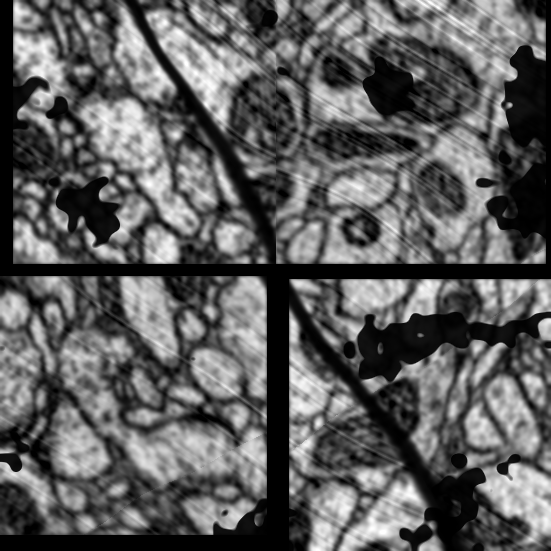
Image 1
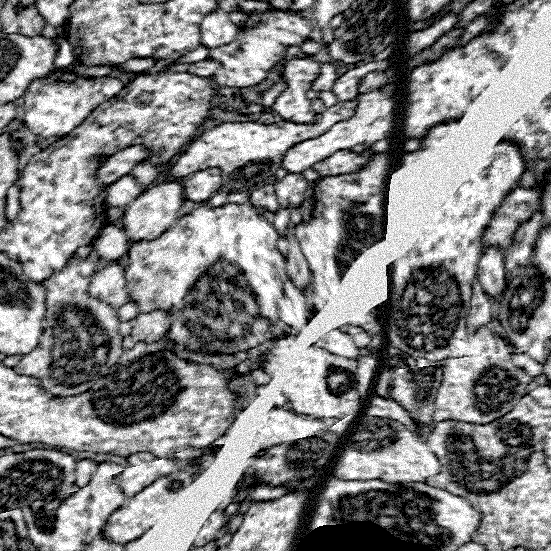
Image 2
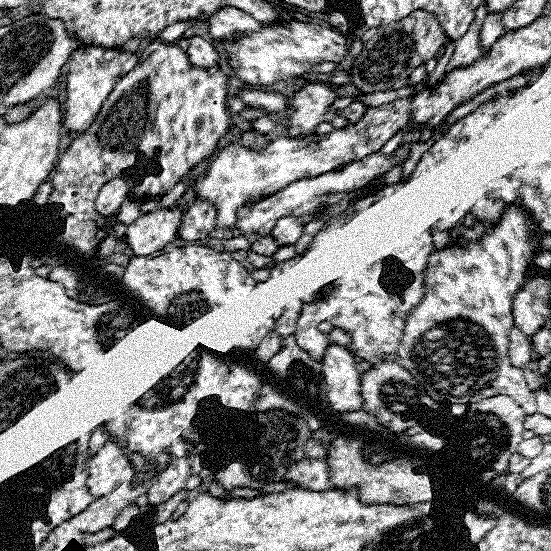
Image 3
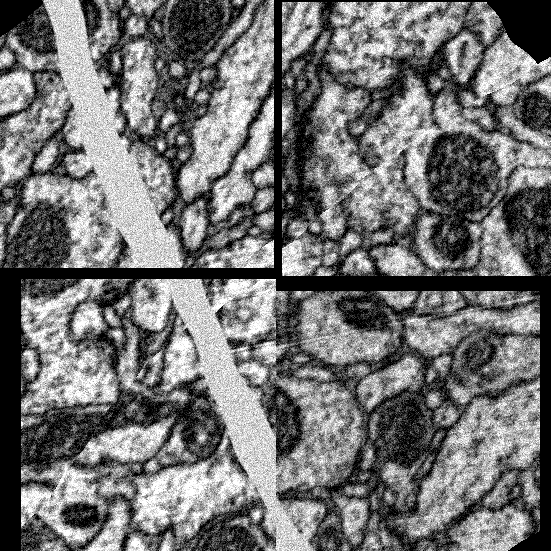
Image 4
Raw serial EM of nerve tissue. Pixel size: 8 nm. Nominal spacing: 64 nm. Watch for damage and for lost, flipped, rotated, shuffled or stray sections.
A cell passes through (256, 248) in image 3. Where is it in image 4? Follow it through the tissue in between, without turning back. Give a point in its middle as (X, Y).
(264, 198)

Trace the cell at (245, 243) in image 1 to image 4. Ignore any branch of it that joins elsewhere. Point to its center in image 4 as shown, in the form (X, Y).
(267, 176)

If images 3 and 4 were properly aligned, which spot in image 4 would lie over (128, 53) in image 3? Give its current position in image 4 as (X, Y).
(6, 210)

